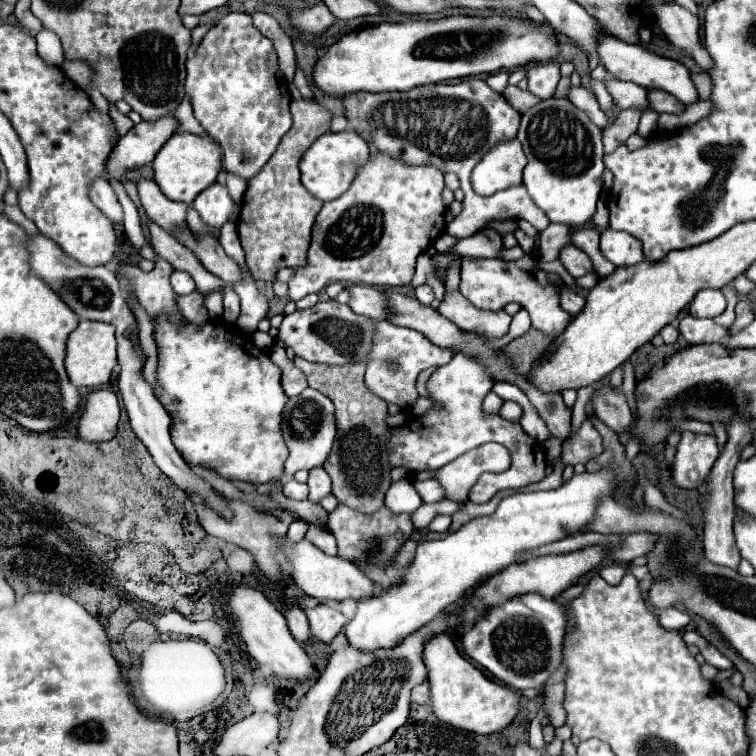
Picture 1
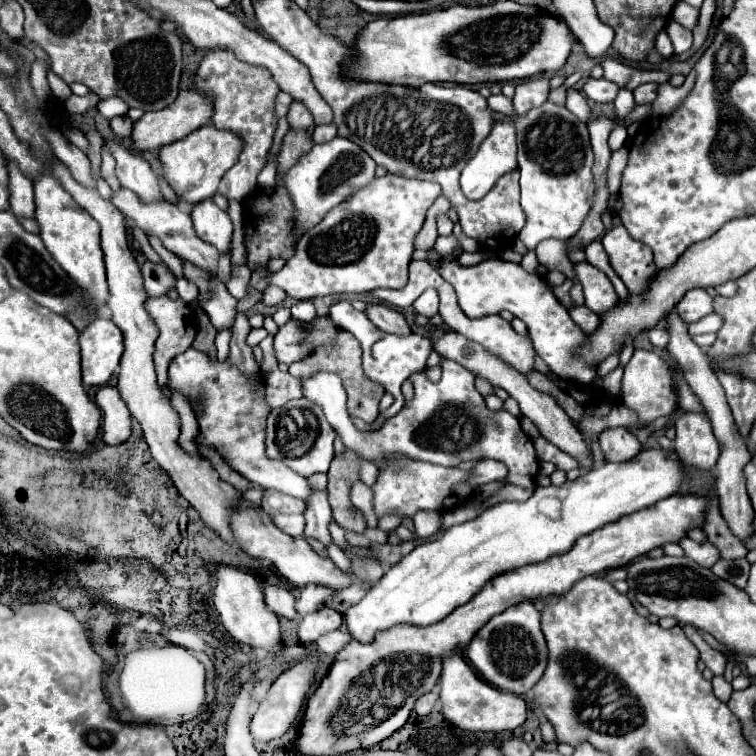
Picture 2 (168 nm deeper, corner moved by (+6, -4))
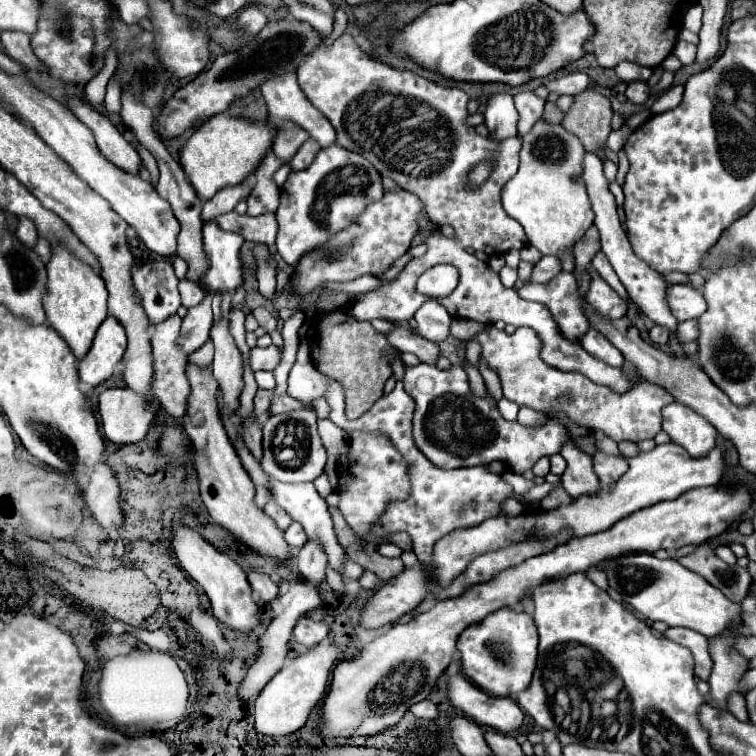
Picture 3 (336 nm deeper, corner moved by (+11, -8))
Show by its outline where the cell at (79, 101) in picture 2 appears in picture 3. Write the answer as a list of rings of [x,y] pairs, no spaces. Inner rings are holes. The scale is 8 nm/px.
[[[109,50],[107,52],[107,60],[105,60],[105,68],[85,86],[85,100],[91,104],[91,106],[101,106],[103,104],[103,98],[105,98],[105,86],[109,82],[109,78],[113,76],[117,68],[117,58],[115,58],[115,52]]]

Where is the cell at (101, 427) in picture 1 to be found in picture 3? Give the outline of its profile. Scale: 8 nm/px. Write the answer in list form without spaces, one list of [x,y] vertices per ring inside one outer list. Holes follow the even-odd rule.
[[[127,388],[105,390],[99,396],[99,414],[103,432],[113,444],[139,442],[153,424],[153,412],[145,410],[145,398]]]

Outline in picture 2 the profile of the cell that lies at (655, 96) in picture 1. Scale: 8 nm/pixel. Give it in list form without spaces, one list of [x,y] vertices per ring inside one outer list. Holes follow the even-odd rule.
[[[642,84],[634,90],[634,100],[636,104],[652,104],[656,100],[656,84]]]

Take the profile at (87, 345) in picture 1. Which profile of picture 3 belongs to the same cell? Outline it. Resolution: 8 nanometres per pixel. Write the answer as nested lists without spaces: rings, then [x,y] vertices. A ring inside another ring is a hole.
[[[107,316],[93,338],[89,352],[79,360],[81,382],[97,386],[103,380],[107,380],[113,374],[115,364],[121,360],[125,346],[127,346],[125,330],[117,320]]]

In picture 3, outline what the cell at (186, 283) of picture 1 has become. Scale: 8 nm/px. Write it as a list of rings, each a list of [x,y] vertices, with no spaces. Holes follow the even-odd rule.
[[[189,280],[179,282],[179,292],[181,292],[181,300],[185,308],[193,308],[205,298],[205,290],[201,290],[195,282],[189,282]]]

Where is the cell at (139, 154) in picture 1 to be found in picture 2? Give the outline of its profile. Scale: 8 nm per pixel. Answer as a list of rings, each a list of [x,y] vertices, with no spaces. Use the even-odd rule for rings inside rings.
[[[180,90],[178,98],[170,106],[158,110],[158,112],[146,112],[134,124],[134,130],[132,130],[134,148],[136,150],[152,150],[152,148],[172,144],[174,140],[182,140],[192,130],[202,128],[204,124],[208,124],[212,114],[214,114],[214,100],[210,96],[206,96],[206,94],[198,92],[198,90]]]

